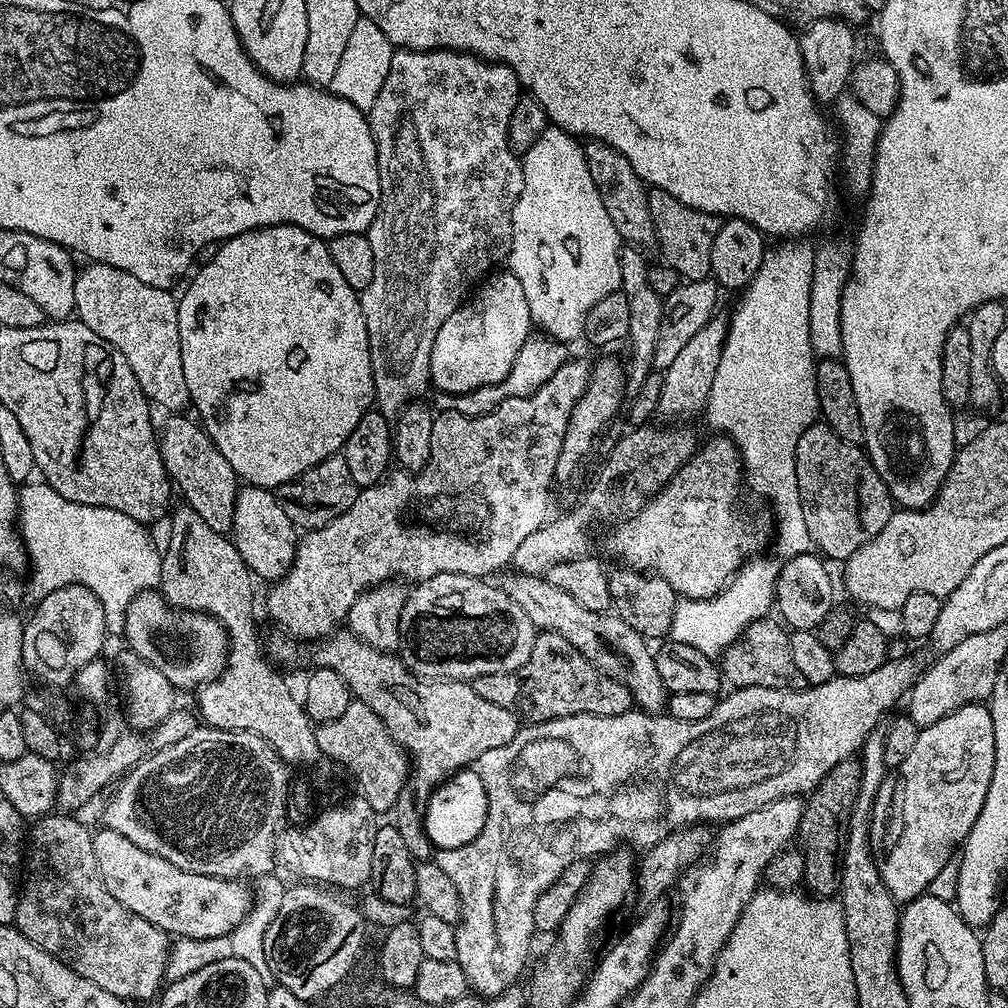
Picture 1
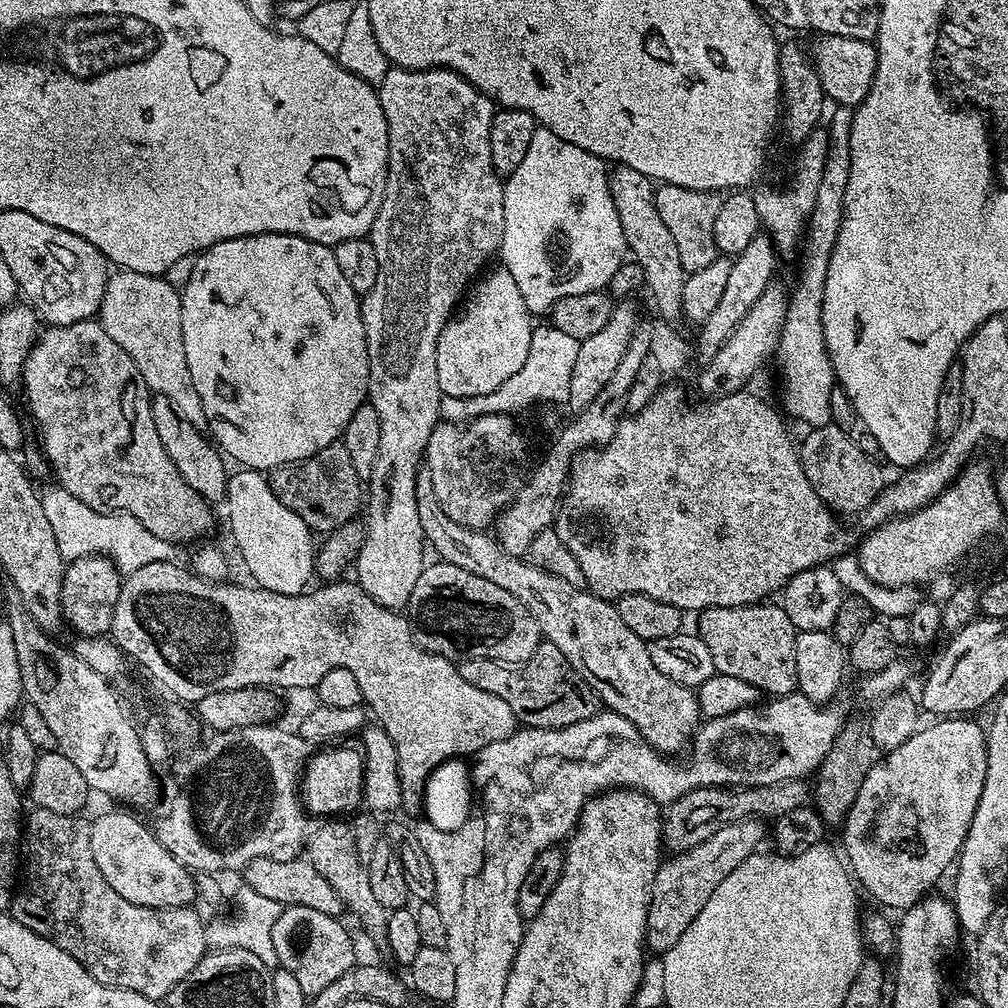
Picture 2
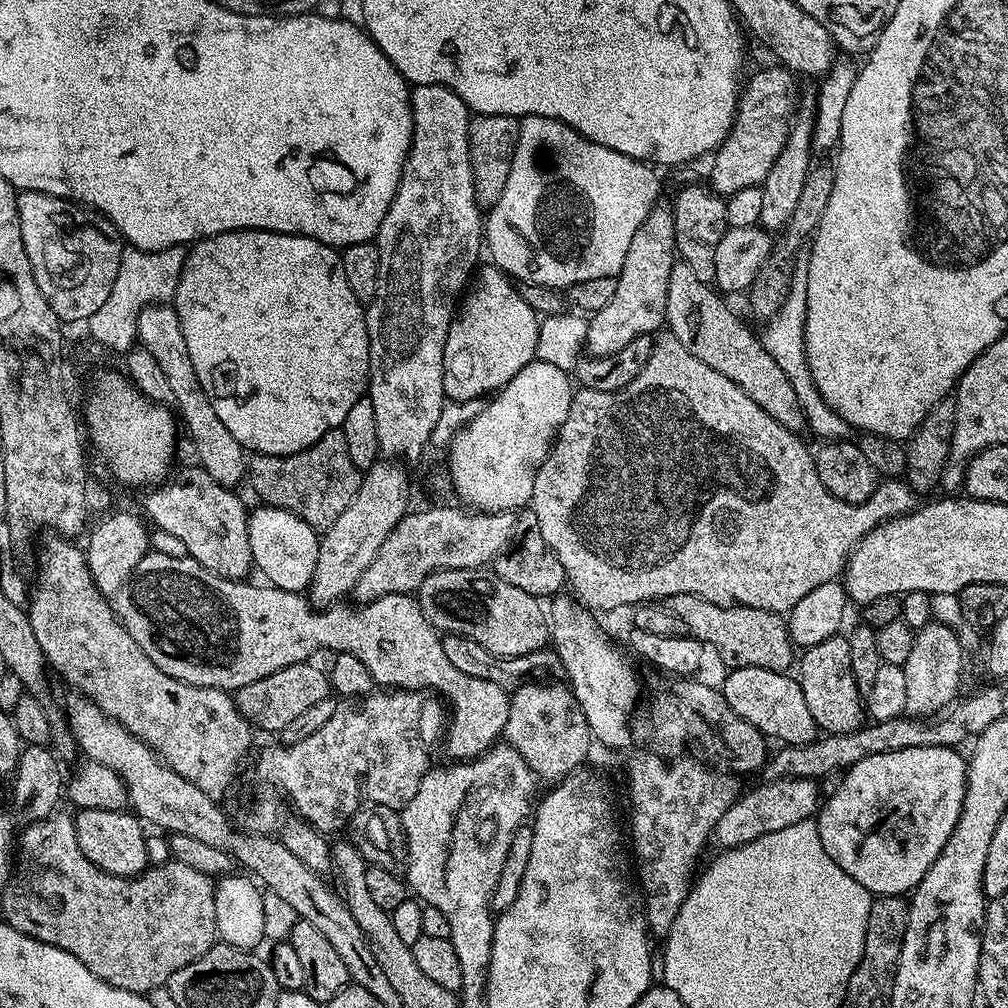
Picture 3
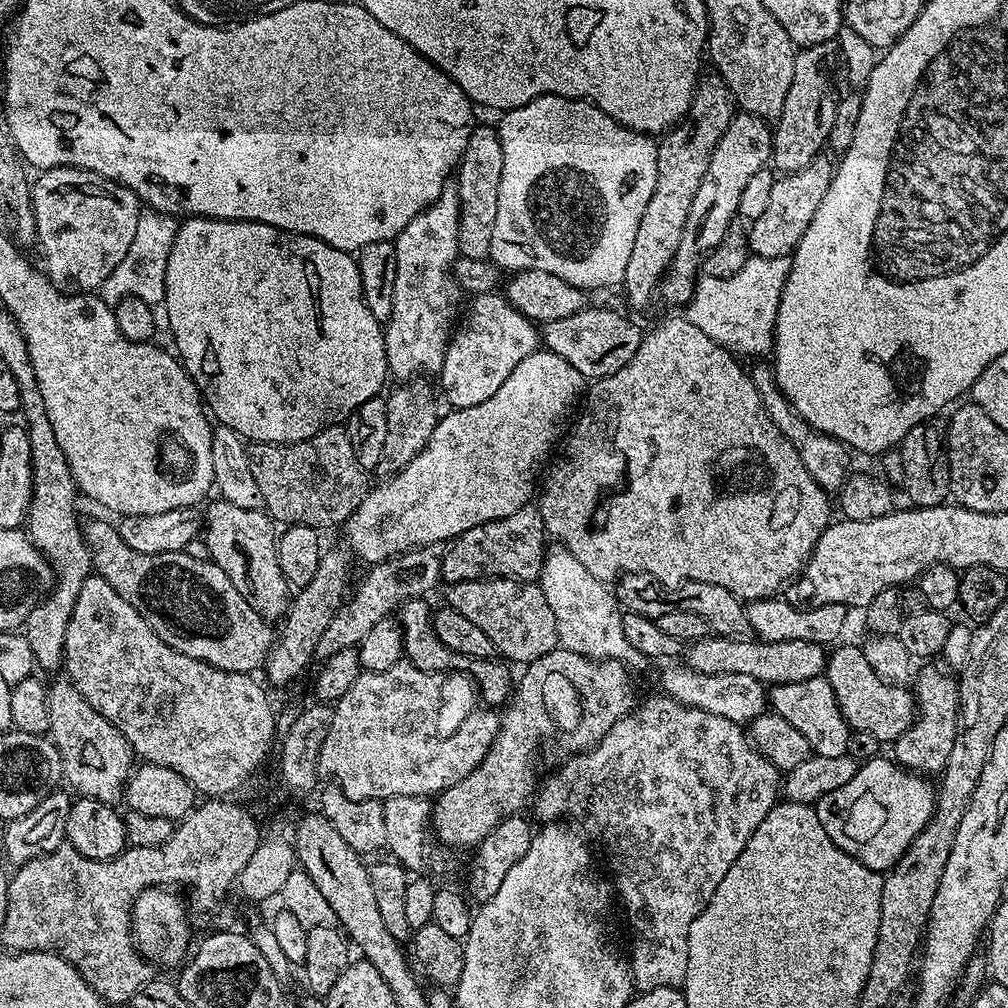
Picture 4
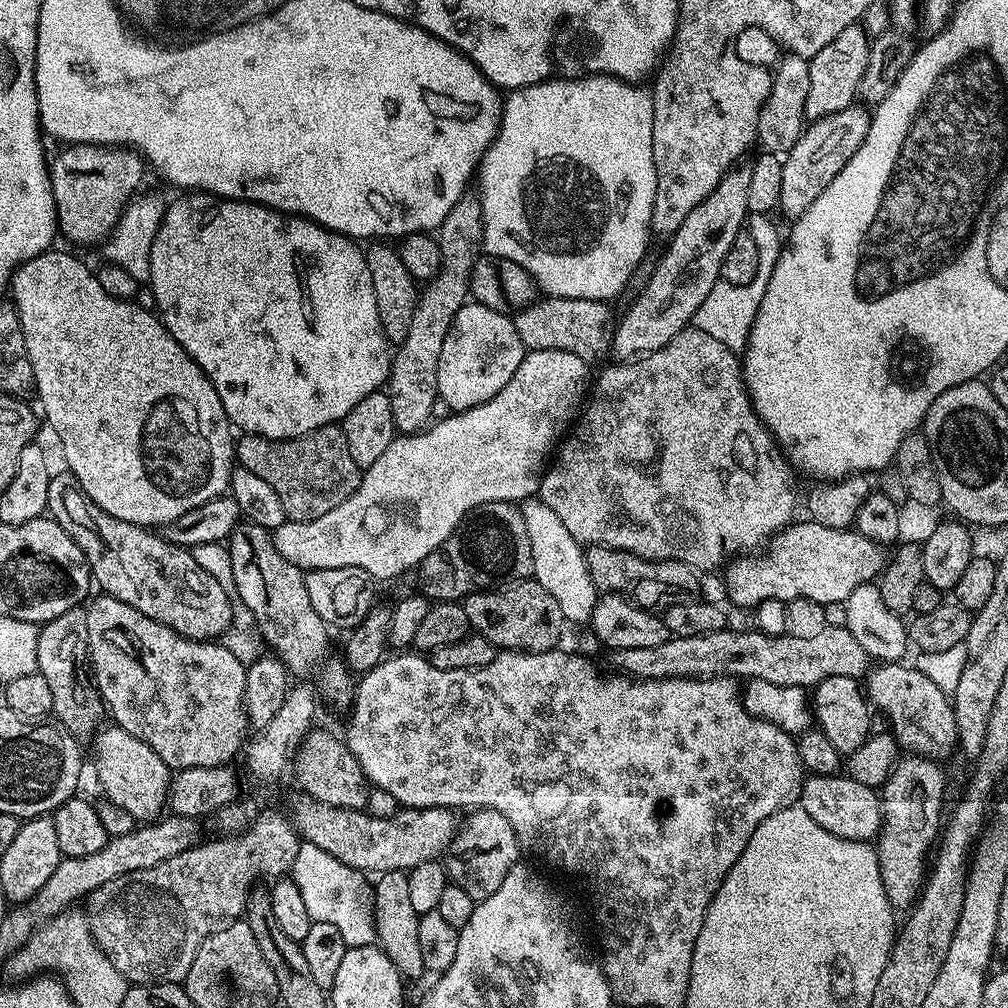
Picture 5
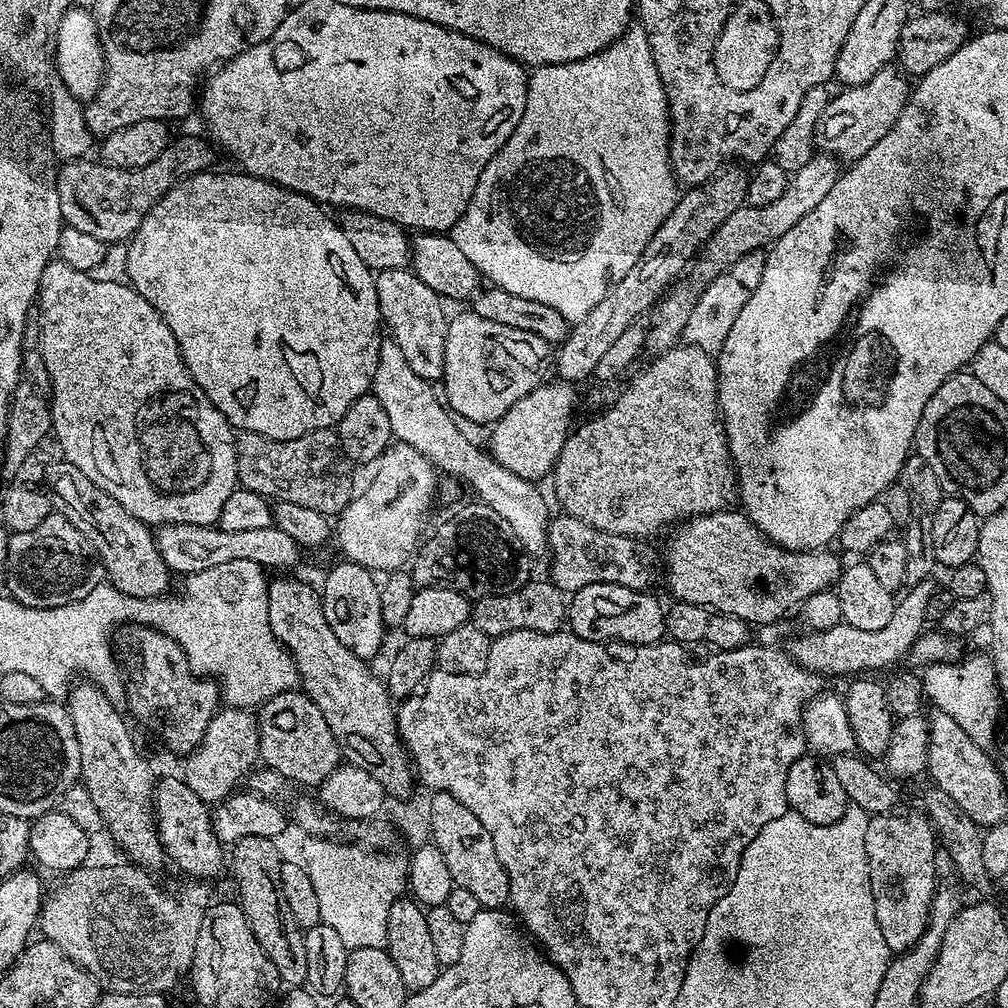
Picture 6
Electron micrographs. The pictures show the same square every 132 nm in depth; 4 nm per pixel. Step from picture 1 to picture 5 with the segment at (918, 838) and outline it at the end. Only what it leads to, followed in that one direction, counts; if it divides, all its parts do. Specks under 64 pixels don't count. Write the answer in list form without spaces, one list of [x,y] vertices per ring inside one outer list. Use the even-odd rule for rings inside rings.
[[[847,774],[809,775],[800,791],[798,804],[810,814],[810,818],[814,818],[814,822],[818,822],[818,826],[822,826],[822,830],[830,830],[830,834],[847,840],[875,841],[884,822],[881,793]]]

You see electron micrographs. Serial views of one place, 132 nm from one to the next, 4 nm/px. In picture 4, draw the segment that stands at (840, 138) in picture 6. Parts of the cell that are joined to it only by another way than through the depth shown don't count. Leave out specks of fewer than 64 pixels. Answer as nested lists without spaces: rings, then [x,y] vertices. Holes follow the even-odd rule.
[[[820,154],[802,170],[789,172],[776,179],[774,190],[770,190],[770,203],[766,205],[762,218],[751,221],[748,229],[748,246],[751,255],[788,256],[796,247],[832,181],[834,164],[825,156]]]

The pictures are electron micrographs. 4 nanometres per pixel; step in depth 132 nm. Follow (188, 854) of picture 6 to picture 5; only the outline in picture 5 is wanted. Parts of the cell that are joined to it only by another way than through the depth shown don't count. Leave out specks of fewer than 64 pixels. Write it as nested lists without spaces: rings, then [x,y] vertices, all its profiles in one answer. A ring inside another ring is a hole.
[[[115,726],[101,727],[95,733],[96,776],[103,795],[116,806],[122,806],[138,822],[152,822],[165,811],[173,773],[166,762],[126,730]],[[161,811],[161,812],[160,812]],[[160,812],[160,813],[159,813]]]

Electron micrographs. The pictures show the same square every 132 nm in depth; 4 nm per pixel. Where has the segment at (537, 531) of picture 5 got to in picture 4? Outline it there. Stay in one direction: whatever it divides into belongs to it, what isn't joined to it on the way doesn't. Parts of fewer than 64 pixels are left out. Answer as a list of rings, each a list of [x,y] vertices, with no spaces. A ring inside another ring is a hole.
[[[556,542],[553,545],[545,551],[538,583],[542,594],[546,594],[546,602],[550,602],[550,610],[554,610],[554,622],[558,622],[559,647],[595,661],[620,660],[628,666],[637,663],[634,646],[630,646],[622,634],[622,612],[613,589],[605,581],[594,578],[594,574],[590,574],[590,570],[586,570],[563,544]]]

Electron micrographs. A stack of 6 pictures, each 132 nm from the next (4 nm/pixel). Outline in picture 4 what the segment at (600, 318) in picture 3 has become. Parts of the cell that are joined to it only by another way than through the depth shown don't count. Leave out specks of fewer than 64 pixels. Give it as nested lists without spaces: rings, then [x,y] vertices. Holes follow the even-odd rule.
[[[712,74],[709,80],[701,79],[697,83],[688,115],[659,141],[656,150],[658,178],[654,182],[654,194],[650,194],[650,202],[646,202],[642,222],[638,222],[634,250],[630,250],[630,262],[626,262],[626,274],[622,281],[622,289],[628,295],[630,307],[644,308],[651,302],[652,295],[657,295],[660,281],[664,279],[678,249],[678,242],[681,241],[688,207],[710,166],[711,155],[733,117],[734,97],[720,76]]]

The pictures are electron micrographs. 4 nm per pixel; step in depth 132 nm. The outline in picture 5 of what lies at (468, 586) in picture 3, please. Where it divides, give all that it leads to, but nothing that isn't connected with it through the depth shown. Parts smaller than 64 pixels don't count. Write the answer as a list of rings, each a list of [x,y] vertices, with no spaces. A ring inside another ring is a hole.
[[[534,578],[514,580],[487,592],[472,592],[464,597],[469,629],[489,640],[498,650],[513,652],[550,652],[557,647],[566,621],[558,602]]]

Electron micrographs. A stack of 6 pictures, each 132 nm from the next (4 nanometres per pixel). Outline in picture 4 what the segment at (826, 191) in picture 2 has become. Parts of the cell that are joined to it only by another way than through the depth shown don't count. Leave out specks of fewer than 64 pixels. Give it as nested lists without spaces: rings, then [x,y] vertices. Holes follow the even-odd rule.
[[[749,255],[746,266],[730,278],[710,278],[701,275],[696,281],[696,292],[686,305],[686,315],[706,338],[735,354],[737,357],[760,356],[769,351],[776,335],[776,311],[792,269],[788,256]]]

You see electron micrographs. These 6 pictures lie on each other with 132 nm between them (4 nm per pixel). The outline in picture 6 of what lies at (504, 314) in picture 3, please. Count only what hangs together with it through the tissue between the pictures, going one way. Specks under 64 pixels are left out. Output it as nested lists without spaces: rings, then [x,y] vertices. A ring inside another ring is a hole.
[[[464,310],[461,316],[453,315],[448,322],[442,396],[461,421],[491,426],[504,417],[514,402],[545,383],[547,376],[544,375],[550,372],[553,364],[553,345],[538,338],[538,334],[514,330],[514,326],[501,326],[498,322],[490,322],[490,318]]]

